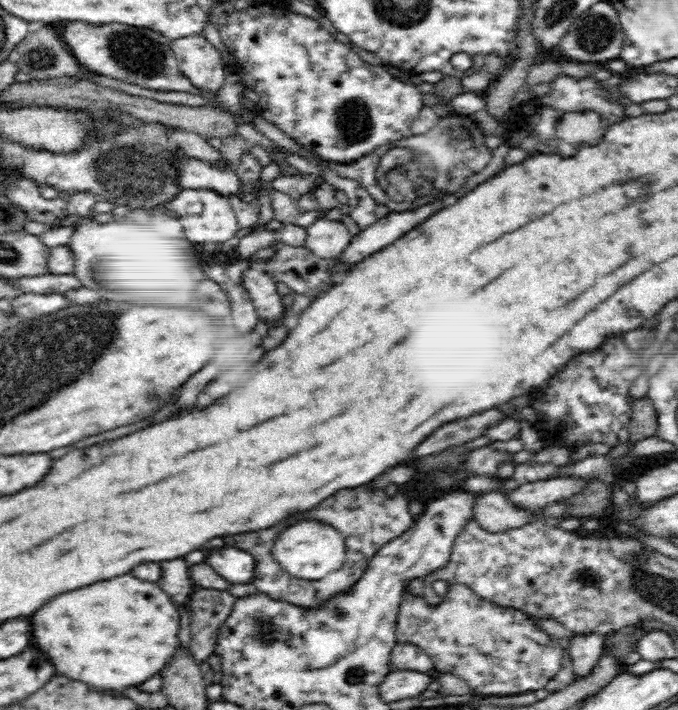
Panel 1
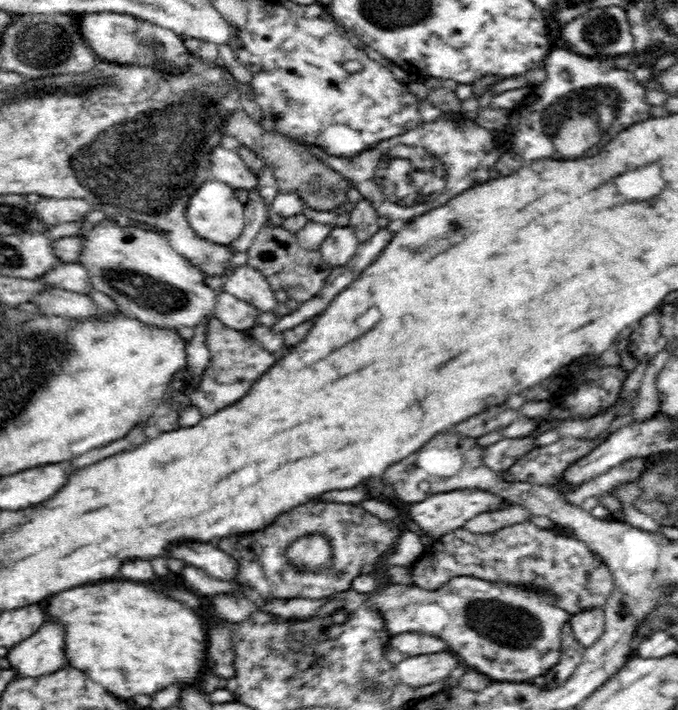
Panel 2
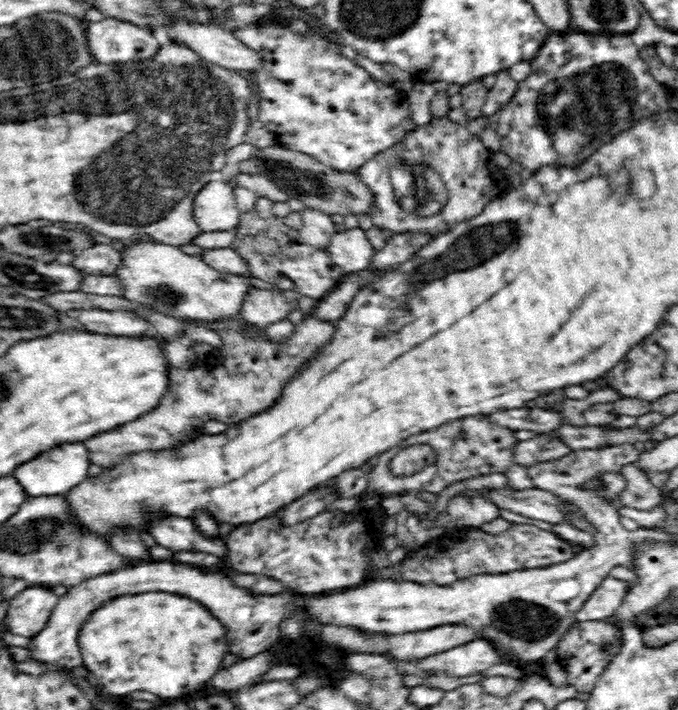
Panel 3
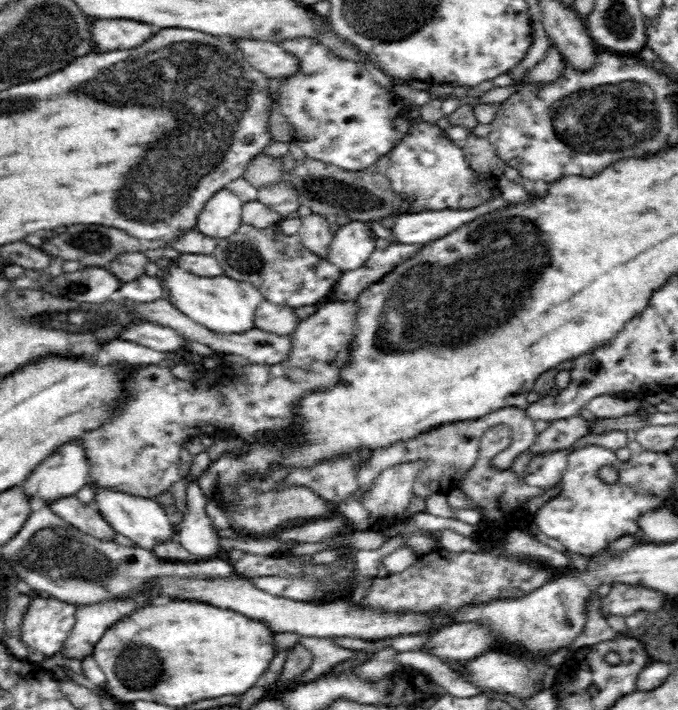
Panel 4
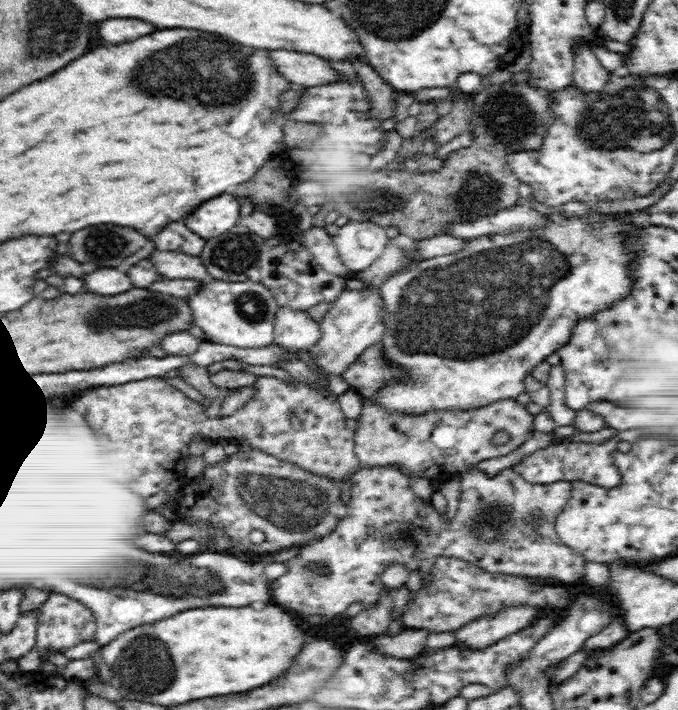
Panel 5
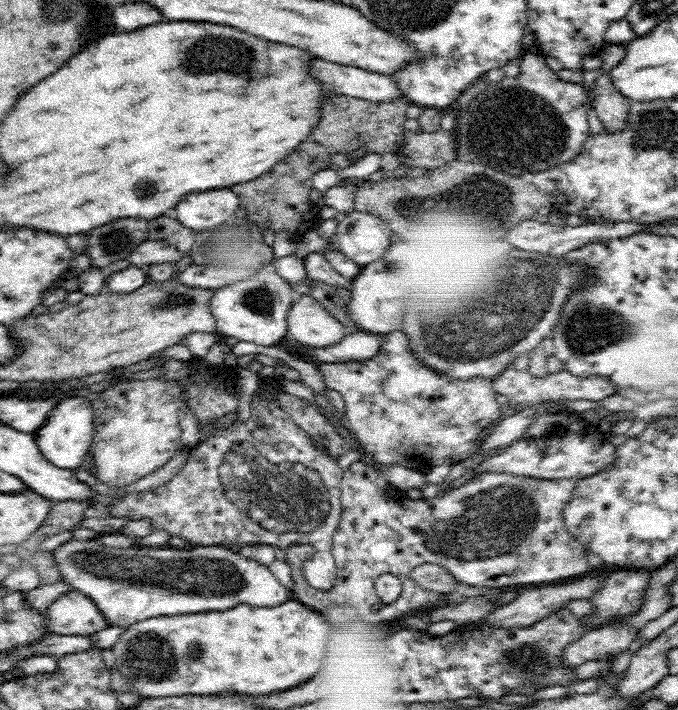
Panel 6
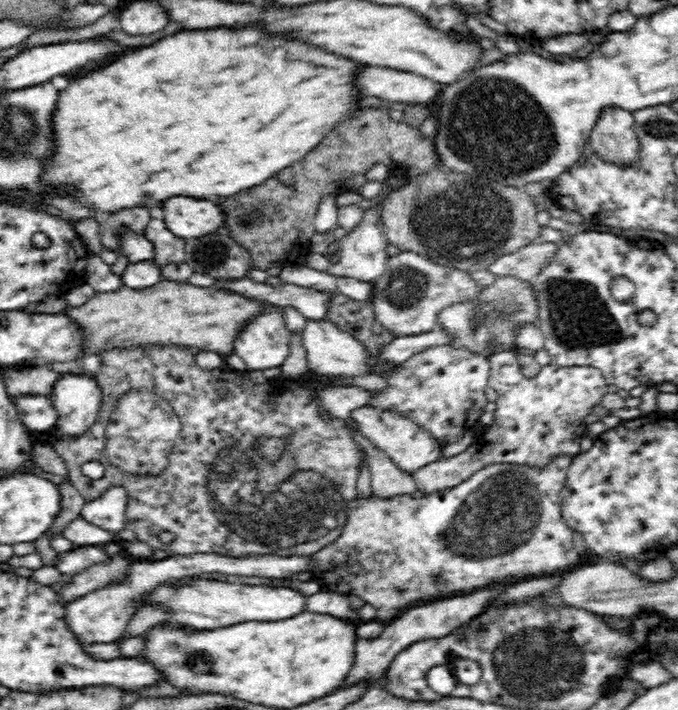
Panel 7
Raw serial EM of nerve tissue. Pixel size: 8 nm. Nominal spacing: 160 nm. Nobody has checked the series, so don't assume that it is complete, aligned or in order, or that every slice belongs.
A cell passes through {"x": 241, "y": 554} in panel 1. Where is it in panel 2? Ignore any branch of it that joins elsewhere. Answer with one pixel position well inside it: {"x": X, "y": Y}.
{"x": 197, "y": 554}

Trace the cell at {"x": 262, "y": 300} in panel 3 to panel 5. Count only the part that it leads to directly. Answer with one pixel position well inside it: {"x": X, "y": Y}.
{"x": 293, "y": 329}

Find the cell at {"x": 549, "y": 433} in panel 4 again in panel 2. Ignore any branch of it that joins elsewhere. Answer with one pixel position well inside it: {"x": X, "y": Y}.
{"x": 501, "y": 456}

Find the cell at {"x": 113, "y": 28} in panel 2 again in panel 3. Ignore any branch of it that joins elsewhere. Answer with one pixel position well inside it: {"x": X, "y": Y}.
{"x": 113, "y": 41}

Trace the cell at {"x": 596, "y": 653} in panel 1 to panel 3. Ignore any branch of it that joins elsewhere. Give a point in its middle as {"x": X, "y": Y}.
{"x": 603, "y": 605}

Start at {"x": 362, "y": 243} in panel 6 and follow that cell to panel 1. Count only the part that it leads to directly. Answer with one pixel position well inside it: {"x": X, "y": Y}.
{"x": 328, "y": 238}

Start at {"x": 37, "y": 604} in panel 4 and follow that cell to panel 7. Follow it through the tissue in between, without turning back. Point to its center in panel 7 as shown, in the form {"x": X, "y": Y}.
{"x": 97, "y": 619}

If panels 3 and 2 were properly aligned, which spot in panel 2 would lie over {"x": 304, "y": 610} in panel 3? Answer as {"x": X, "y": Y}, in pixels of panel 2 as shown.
{"x": 299, "y": 620}

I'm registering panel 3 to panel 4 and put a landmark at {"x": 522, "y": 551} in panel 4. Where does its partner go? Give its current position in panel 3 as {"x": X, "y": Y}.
{"x": 527, "y": 540}

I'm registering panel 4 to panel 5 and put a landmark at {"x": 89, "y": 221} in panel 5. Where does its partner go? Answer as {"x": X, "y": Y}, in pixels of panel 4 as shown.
{"x": 89, "y": 221}

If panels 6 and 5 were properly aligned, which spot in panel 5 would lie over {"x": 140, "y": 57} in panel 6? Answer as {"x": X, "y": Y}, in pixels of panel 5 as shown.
{"x": 135, "y": 65}

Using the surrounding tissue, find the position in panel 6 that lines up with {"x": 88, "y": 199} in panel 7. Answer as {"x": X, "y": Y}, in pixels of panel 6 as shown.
{"x": 88, "y": 201}

